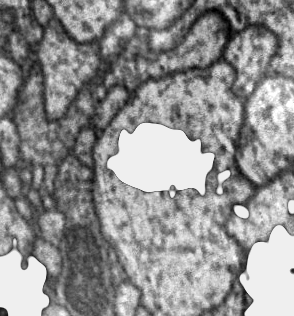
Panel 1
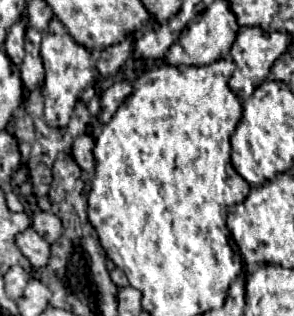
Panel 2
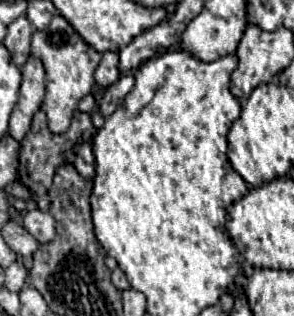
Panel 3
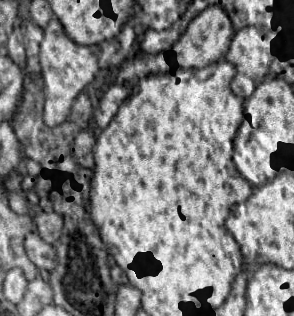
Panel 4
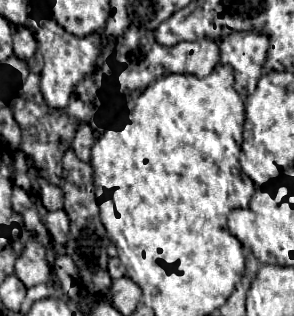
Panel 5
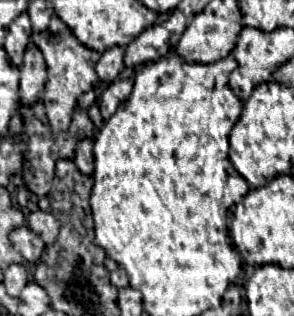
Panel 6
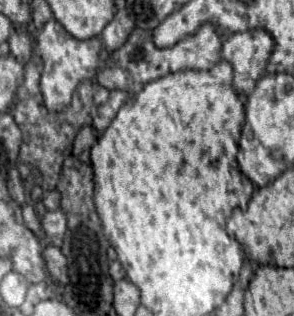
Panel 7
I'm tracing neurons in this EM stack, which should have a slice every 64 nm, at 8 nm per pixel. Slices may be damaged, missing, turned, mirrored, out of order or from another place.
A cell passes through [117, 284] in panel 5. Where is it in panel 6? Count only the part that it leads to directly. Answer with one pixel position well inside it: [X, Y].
[131, 302]

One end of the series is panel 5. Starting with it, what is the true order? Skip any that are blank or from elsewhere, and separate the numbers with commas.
5, 7, 1, 4, 2, 6, 3

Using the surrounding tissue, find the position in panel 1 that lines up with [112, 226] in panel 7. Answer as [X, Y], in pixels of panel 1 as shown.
[112, 226]

